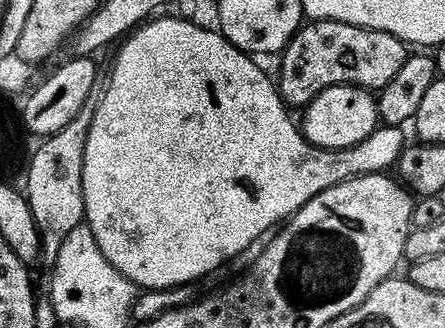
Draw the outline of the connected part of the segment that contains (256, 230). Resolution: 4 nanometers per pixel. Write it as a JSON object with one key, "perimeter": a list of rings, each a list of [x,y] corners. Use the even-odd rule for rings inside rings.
{"perimeter":[[[162,16],[140,24],[118,45],[120,48],[115,56],[115,65],[110,65],[109,68],[111,77],[107,93],[105,98],[101,98],[101,106],[97,106],[97,114],[93,114],[93,126],[85,142],[83,167],[85,222],[90,226],[97,246],[101,246],[101,254],[105,254],[111,265],[121,274],[125,274],[125,278],[129,278],[132,284],[143,290],[190,285],[192,283],[190,280],[199,280],[202,276],[209,275],[214,268],[221,267],[230,256],[245,251],[262,232],[270,233],[276,225],[286,221],[287,217],[292,216],[301,206],[305,206],[309,198],[321,194],[321,190],[325,190],[328,186],[337,186],[355,176],[364,176],[370,172],[386,173],[396,167],[399,155],[405,147],[402,127],[377,126],[373,134],[369,134],[369,138],[348,148],[316,148],[303,137],[300,125],[296,121],[295,124],[291,121],[292,113],[288,105],[279,97],[276,81],[272,77],[270,80],[254,64],[256,61],[248,53],[230,44],[223,33],[214,27],[202,28],[191,20]]]}

